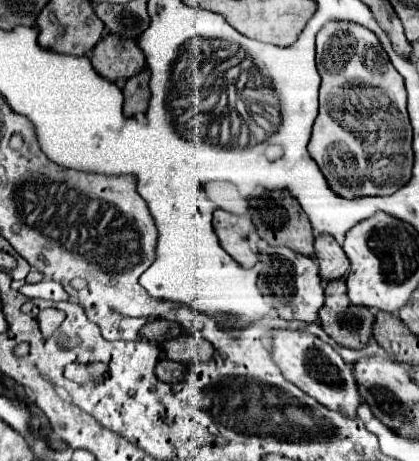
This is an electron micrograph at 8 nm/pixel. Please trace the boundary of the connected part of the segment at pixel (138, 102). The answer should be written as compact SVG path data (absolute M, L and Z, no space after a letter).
M144 69L132 81L124 83L124 115L126 117L134 117L148 109L148 101L150 101L148 81L150 81L150 71Z

